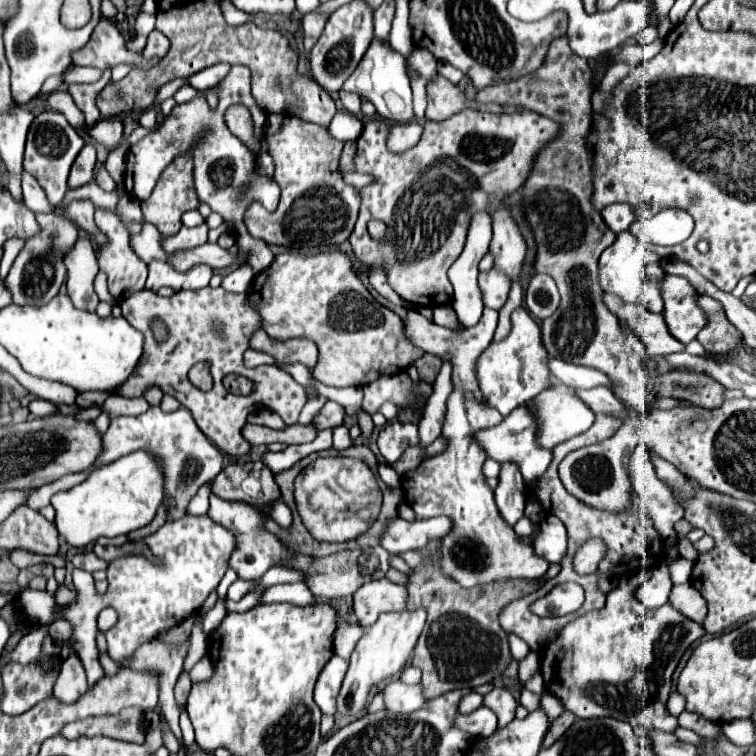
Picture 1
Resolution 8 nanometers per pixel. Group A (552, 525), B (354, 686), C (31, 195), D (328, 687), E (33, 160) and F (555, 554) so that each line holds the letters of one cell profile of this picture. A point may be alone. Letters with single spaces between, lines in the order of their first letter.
A F
B
C
D
E

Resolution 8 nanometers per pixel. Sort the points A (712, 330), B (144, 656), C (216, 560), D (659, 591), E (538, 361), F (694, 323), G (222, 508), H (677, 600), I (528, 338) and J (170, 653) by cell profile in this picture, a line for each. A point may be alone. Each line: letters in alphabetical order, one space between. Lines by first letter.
A
B J
C
D
E I
F
G
H

